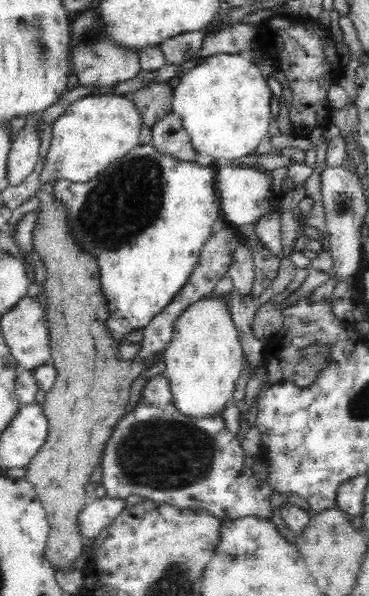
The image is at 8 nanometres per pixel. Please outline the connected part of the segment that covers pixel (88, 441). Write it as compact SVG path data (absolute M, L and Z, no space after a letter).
M53 183L42 184L35 194L39 199L39 207L36 210L38 217L32 231L32 243L47 269L43 294L47 302L45 312L49 323L50 363L55 367L55 384L46 392L45 403L41 405L49 425L46 442L20 475L31 483L47 513L50 531L44 550L45 556L55 568L69 573L75 568L75 560L82 554L85 543L82 528L78 524L79 512L82 512L85 505L85 486L89 483L91 472L101 461L103 448L115 424L127 413L131 384L145 368L139 368L139 364L133 364L132 360L117 357L119 342L114 342L108 336L106 322L110 314L107 311L107 299L100 288L99 265L95 257L80 250L70 236L70 230L66 226L66 209L53 197Z

